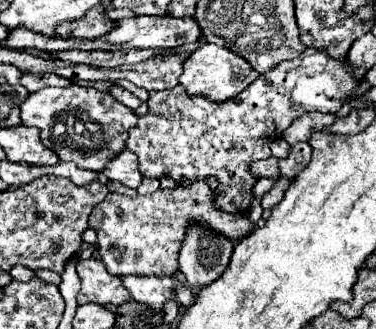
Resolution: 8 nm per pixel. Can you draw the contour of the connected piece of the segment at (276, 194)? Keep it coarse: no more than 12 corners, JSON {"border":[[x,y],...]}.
{"border":[[279,178],[261,198],[263,218],[269,218],[271,208],[283,200],[287,186]]}

